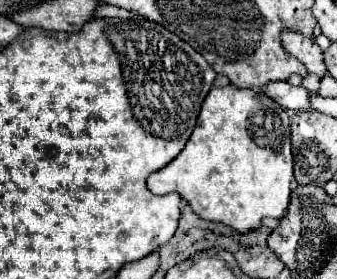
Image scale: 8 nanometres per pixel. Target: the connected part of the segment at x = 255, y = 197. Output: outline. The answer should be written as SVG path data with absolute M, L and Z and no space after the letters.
M228 85L222 89L212 87L182 153L160 171L154 171L146 183L154 195L166 195L172 191L180 193L180 197L188 201L192 211L206 221L224 223L236 233L250 233L260 229L266 217L280 219L284 215L290 202L290 183L294 179L292 165L294 159L290 149L288 113L280 105L276 105L276 101L264 97L260 91L236 89L234 85Z

